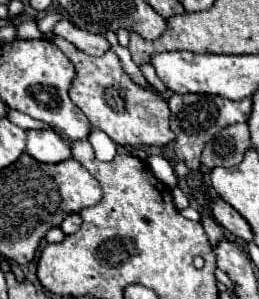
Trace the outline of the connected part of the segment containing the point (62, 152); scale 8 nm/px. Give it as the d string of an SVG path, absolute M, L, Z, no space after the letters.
M50 129L28 131L26 151L40 163L60 163L72 157L68 141Z

